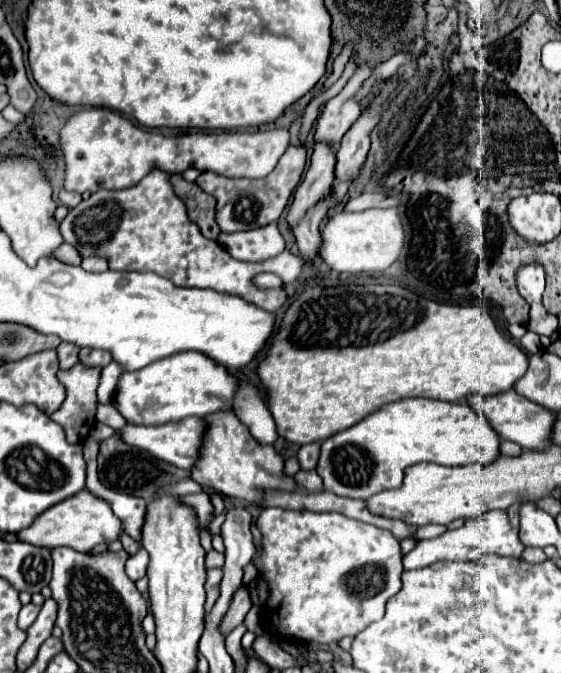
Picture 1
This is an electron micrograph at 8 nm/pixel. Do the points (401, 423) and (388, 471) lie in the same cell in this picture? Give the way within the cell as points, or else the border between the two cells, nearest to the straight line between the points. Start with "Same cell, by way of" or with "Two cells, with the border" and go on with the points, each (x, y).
Same cell, by way of (393, 447)

